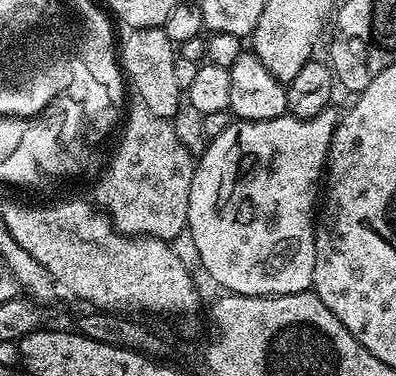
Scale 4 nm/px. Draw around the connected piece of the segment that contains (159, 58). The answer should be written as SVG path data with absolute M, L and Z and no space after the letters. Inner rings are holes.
M152 25L151 27L143 27L142 29L129 29L126 34L126 37L123 38L122 36L119 41L119 65L121 69L124 70L124 76L127 78L128 84L130 86L133 84L134 91L141 96L138 97L140 104L144 105L147 111L151 111L151 115L157 115L166 119L173 119L173 116L177 113L177 108L179 108L180 105L183 105L183 90L179 87L179 82L175 76L175 59L179 56L178 50L175 48L173 41L171 39L167 39L167 31L160 25Z

